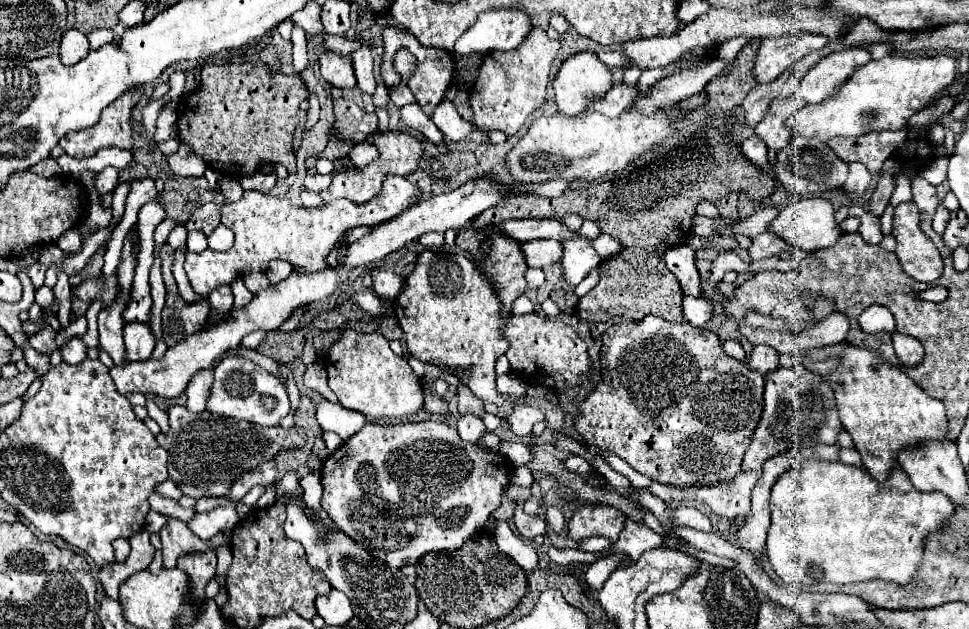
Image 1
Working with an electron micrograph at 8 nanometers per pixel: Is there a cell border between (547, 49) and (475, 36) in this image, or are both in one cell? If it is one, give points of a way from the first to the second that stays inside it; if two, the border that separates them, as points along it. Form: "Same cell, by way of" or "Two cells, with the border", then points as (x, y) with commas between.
Two cells, with the border (481, 56), (486, 55), (488, 51), (509, 51), (518, 48), (519, 44), (525, 39), (525, 36), (532, 30), (532, 27)

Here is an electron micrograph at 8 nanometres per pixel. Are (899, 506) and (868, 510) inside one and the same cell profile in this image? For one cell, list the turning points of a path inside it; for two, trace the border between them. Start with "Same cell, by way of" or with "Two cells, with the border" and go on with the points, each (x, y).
Same cell, by way of (884, 507)

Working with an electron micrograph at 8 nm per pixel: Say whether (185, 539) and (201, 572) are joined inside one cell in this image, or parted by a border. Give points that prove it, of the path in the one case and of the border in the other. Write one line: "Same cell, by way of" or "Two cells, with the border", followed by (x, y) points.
Two cells, with the border (176, 567), (176, 561), (178, 560), (179, 556), (187, 555), (189, 552), (210, 551), (210, 549), (216, 549)

